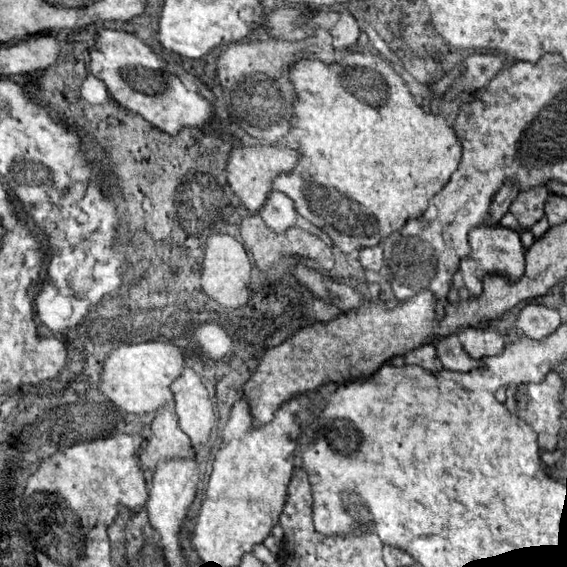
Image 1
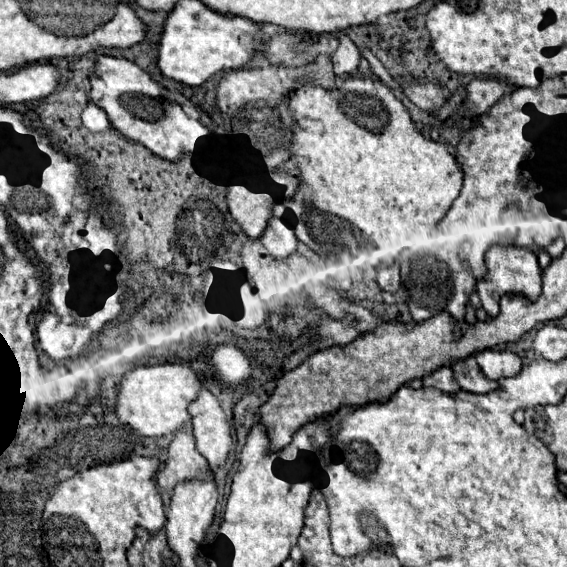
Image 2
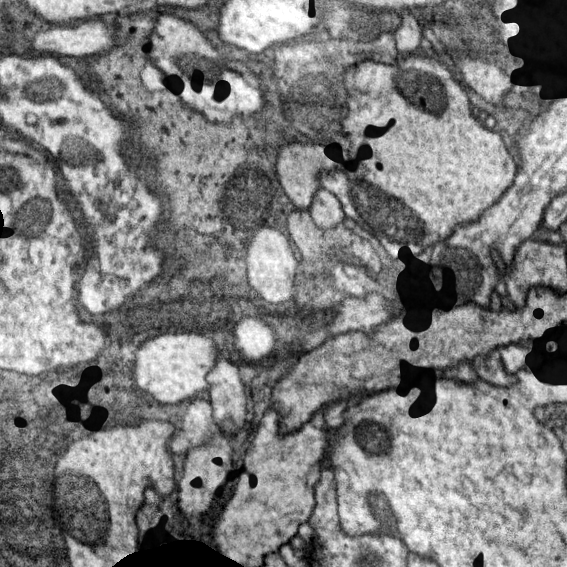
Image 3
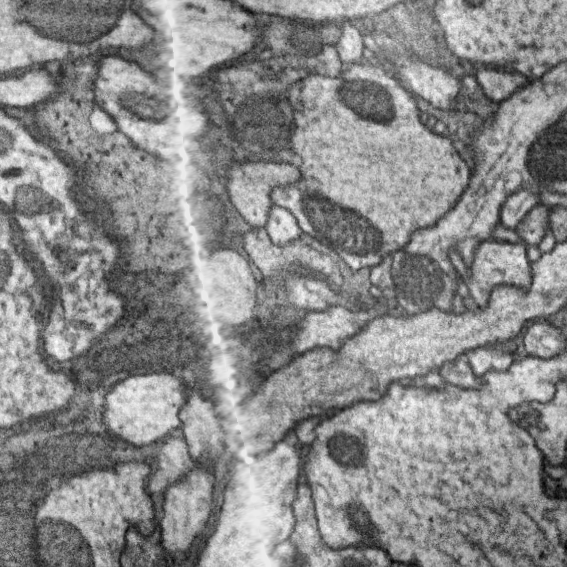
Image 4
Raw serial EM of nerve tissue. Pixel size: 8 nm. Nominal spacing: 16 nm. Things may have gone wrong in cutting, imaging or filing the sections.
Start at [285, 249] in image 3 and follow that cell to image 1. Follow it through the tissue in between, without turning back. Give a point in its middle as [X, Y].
[226, 271]

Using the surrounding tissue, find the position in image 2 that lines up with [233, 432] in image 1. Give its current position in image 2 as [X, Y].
[251, 455]

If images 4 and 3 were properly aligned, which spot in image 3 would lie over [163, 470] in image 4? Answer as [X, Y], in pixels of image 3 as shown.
[186, 430]

